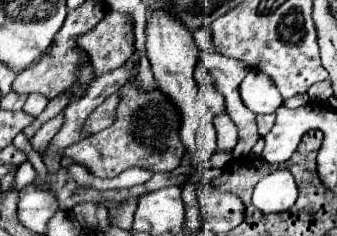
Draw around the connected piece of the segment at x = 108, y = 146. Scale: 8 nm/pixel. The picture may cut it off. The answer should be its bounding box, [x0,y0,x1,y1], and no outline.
[63,67,185,179]

